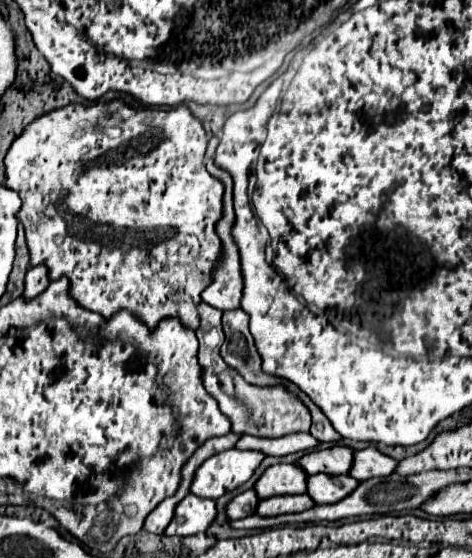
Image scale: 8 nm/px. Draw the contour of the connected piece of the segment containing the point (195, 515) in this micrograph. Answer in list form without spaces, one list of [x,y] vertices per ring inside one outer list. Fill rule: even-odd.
[[[186,495],[174,513],[172,523],[164,531],[166,535],[178,535],[178,537],[188,537],[206,531],[212,521],[216,519],[216,503],[208,499],[200,499],[196,495]]]

